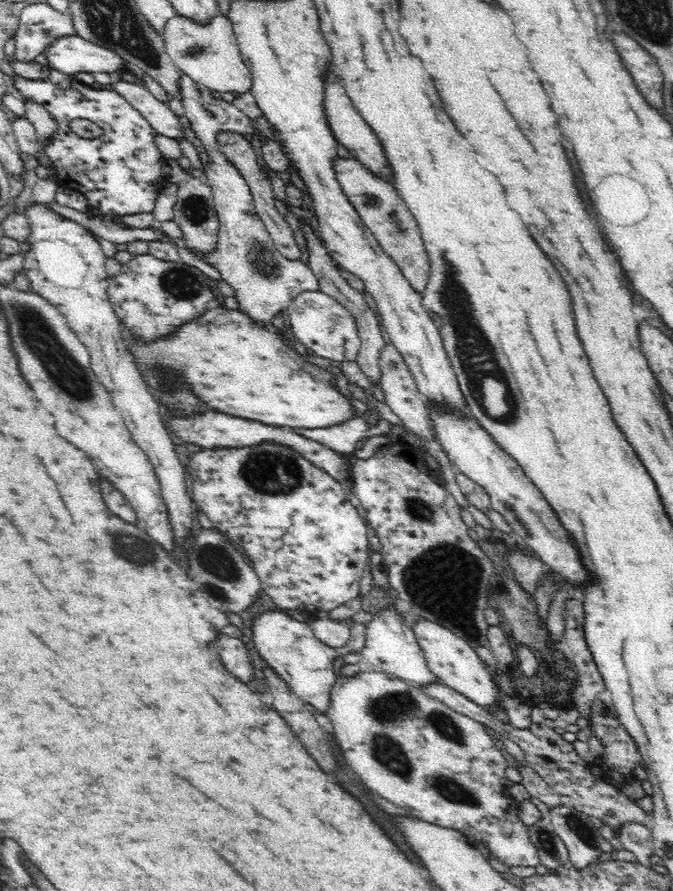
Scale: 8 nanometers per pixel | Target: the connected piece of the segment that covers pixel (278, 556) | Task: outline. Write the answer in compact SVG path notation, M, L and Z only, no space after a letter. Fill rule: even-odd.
M261 443L257 447L238 447L238 448L214 448L213 450L202 450L198 454L194 454L190 458L190 462L186 464L186 474L190 476L190 484L192 484L191 497L198 508L216 524L216 530L226 535L231 541L236 542L246 556L250 558L252 566L261 580L264 592L272 598L274 604L287 610L297 610L298 612L333 611L339 606L349 604L353 599L360 597L360 582L364 578L364 574L370 570L368 548L372 548L368 540L366 522L362 519L361 512L352 504L348 492L344 490L341 482L338 482L327 471L316 467L314 463L310 463L300 454L297 454L290 447L285 447L278 443Z

